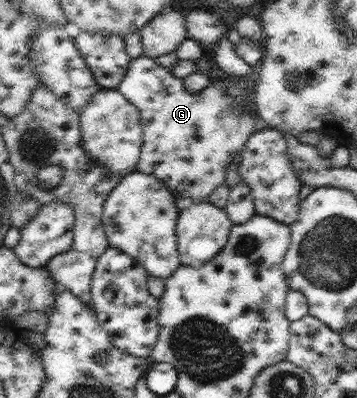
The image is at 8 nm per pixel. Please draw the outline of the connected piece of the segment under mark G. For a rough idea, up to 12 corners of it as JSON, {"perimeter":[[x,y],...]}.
{"perimeter":[[145,55],[138,109],[136,169],[209,196],[262,125],[243,79],[198,93]]}

